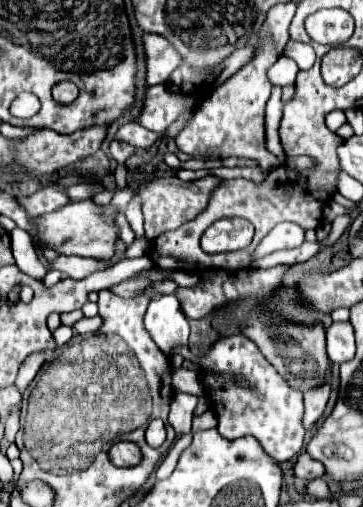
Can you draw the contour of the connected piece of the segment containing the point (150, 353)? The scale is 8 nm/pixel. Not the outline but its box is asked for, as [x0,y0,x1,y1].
[98,290,174,422]

